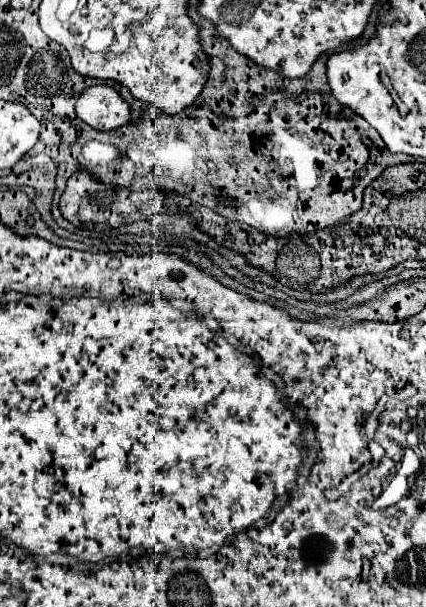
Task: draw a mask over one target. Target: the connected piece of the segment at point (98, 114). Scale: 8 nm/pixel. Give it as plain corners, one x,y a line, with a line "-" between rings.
92,85
76,101
78,117
96,131
110,131
131,119
130,105
110,85

